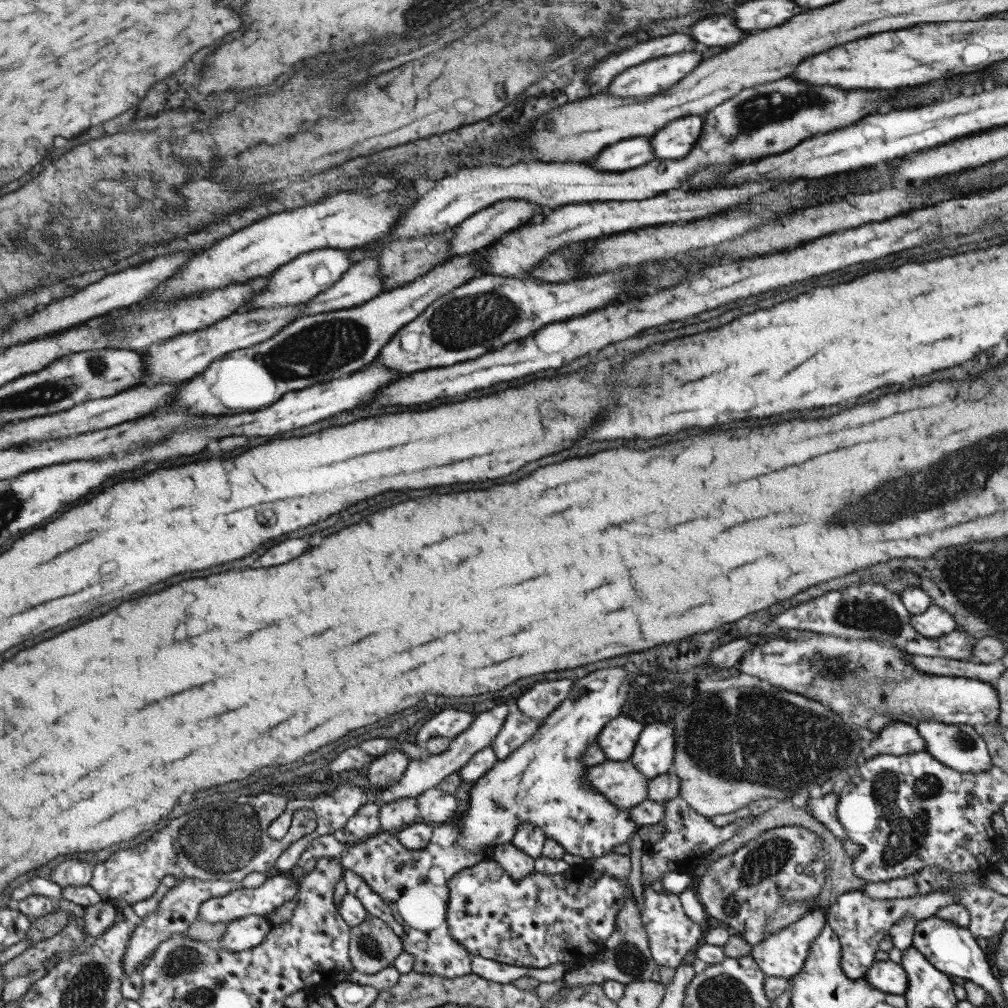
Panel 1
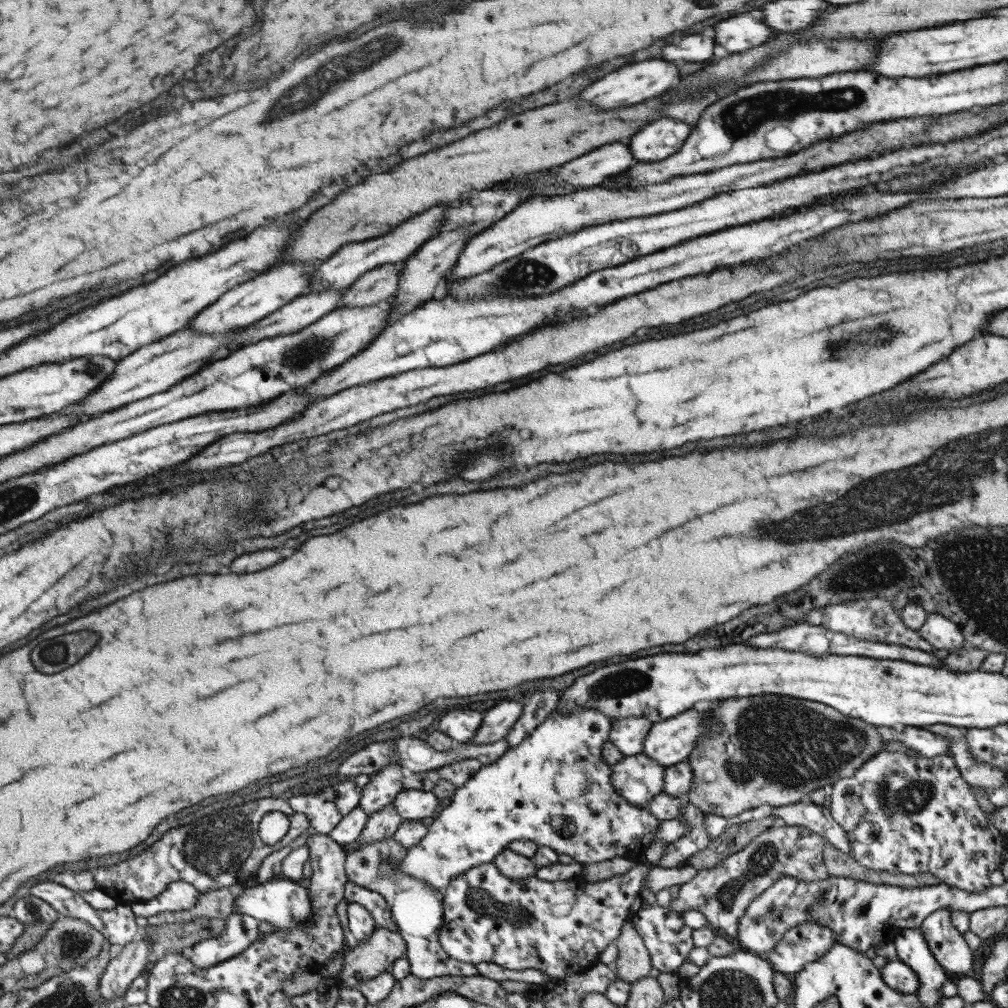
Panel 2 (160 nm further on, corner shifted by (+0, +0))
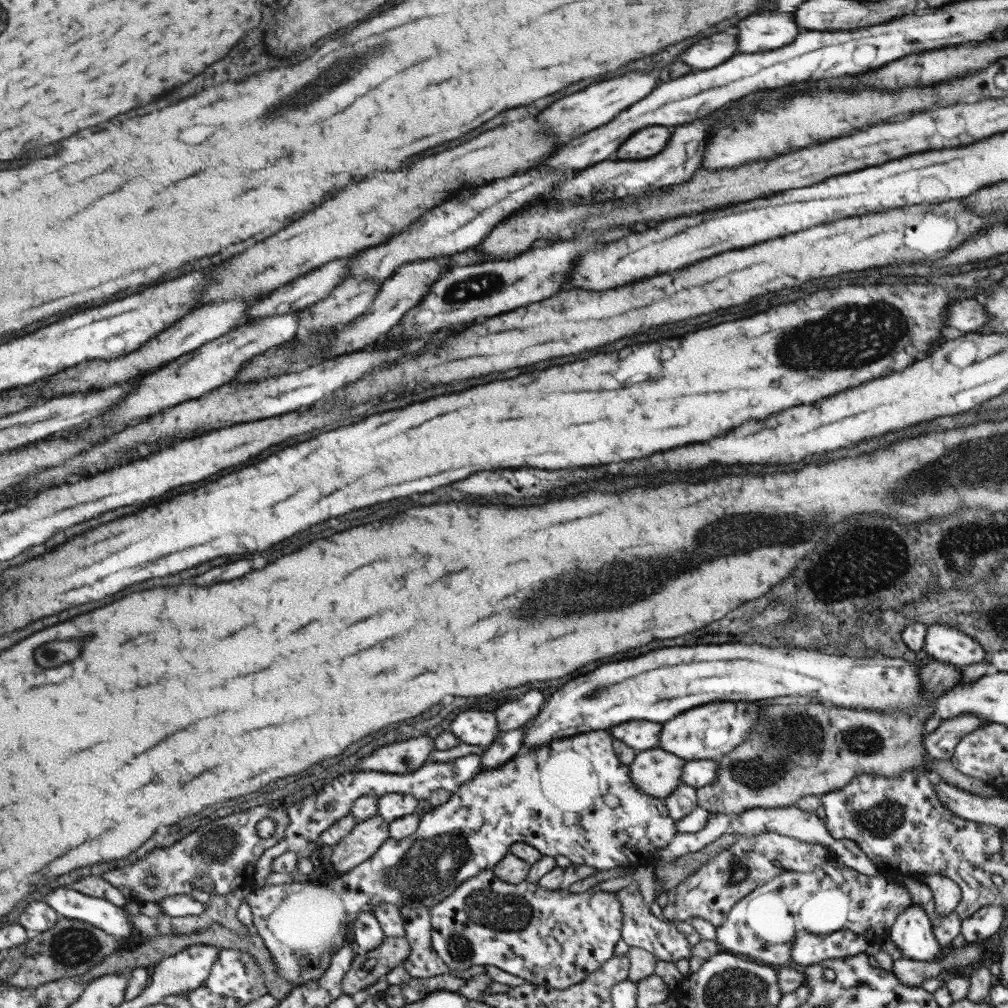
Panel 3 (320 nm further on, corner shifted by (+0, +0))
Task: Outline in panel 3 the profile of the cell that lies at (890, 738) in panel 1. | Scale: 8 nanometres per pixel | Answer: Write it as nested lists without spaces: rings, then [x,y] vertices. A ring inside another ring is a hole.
[[[959,715],[941,720],[934,731],[923,734],[922,746],[930,758],[949,759],[960,738],[987,723],[975,715]]]

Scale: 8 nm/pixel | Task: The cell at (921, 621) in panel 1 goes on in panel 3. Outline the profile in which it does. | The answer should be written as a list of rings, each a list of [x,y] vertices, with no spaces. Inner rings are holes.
[[[939,624],[926,628],[922,648],[935,661],[946,662],[958,668],[987,659],[981,645],[970,636]]]

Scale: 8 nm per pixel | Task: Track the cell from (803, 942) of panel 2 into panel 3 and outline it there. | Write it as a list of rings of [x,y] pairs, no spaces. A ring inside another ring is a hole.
[[[836,930],[826,935],[799,931],[791,947],[789,966],[804,969],[822,960],[865,953],[868,941],[863,935],[848,930]]]

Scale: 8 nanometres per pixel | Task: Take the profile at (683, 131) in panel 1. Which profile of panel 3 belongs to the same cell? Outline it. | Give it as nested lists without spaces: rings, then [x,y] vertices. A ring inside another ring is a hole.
[[[657,125],[646,126],[630,134],[613,153],[614,160],[636,161],[655,156],[666,146],[671,134],[671,127]]]

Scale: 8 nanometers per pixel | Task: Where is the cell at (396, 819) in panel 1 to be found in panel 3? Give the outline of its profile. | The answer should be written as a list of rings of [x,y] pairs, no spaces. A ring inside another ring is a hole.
[[[378,814],[355,823],[338,844],[332,846],[332,854],[329,854],[330,868],[335,874],[352,869],[360,862],[366,861],[387,837],[388,822]]]

